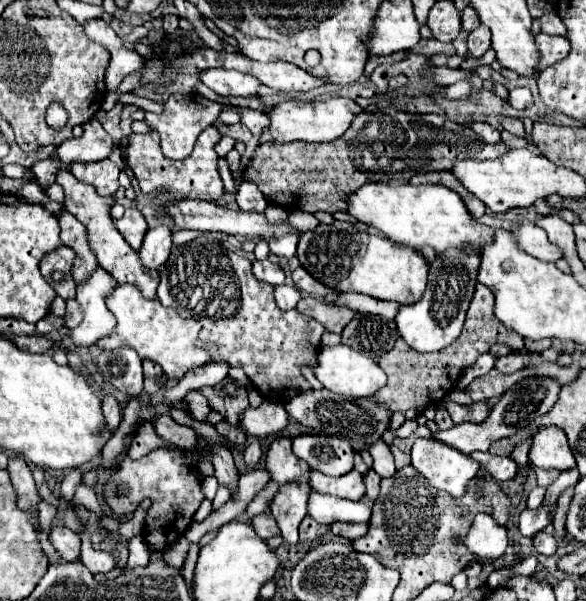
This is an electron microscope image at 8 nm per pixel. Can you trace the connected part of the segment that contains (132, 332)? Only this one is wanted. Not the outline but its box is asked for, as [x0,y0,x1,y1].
[97,284,211,380]

